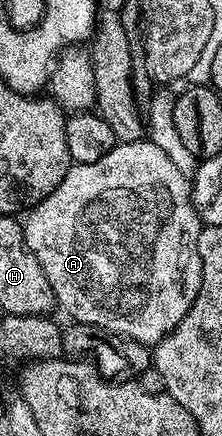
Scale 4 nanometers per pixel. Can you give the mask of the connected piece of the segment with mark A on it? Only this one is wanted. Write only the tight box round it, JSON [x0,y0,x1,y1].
[23,138,203,346]

